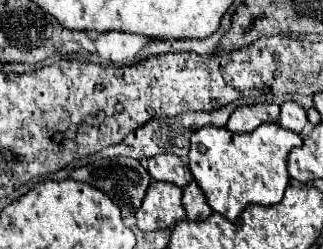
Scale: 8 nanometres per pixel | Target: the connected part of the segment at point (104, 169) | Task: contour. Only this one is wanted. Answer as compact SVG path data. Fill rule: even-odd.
M105 158L105 160L89 162L89 164L81 166L81 168L71 170L71 178L79 180L79 182L87 182L87 184L103 190L105 194L109 194L111 200L121 208L123 218L137 212L137 208L143 202L145 190L147 190L149 182L151 182L149 172L143 168L143 164L139 160L133 160L133 158Z

